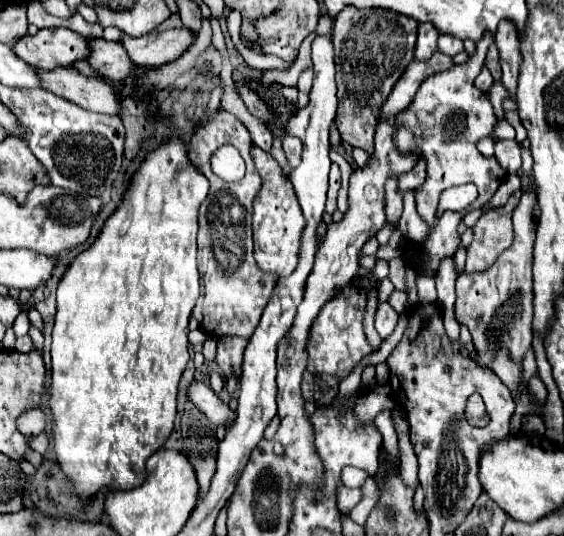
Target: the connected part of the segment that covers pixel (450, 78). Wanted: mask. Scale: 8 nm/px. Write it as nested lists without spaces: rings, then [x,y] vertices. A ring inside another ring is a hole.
[[[484,33],[482,41],[476,43],[476,51],[468,57],[466,63],[454,65],[452,69],[442,71],[440,75],[428,77],[420,85],[410,107],[400,113],[400,119],[414,133],[418,133],[420,157],[426,159],[426,165],[428,165],[426,181],[422,187],[416,189],[416,207],[418,207],[418,215],[426,223],[434,225],[434,231],[428,235],[428,239],[426,239],[426,243],[422,243],[422,247],[416,247],[418,253],[414,255],[414,259],[420,259],[424,255],[428,257],[428,267],[424,267],[426,275],[434,275],[442,257],[452,257],[460,245],[460,235],[458,235],[456,227],[462,219],[462,213],[444,211],[442,219],[436,219],[440,193],[448,187],[456,187],[456,185],[462,185],[466,181],[480,181],[480,195],[474,203],[470,203],[464,209],[464,213],[466,213],[466,211],[478,209],[486,201],[490,201],[506,177],[506,173],[502,173],[502,167],[498,165],[498,161],[494,157],[484,157],[476,149],[478,139],[490,137],[496,123],[498,123],[498,119],[492,111],[492,105],[488,101],[488,95],[474,87],[474,79],[478,77],[478,73],[484,65],[484,57],[486,57],[490,43],[494,43],[494,35]],[[440,241],[442,241],[442,245],[440,245]]]

